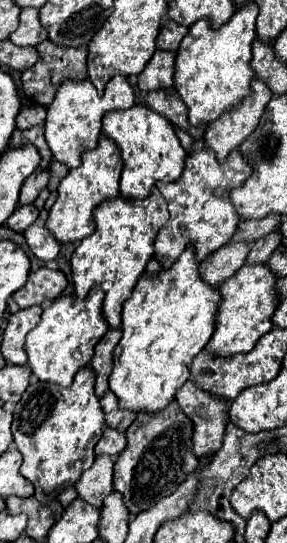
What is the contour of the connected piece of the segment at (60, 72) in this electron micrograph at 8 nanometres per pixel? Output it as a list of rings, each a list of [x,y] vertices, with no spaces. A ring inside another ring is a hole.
[[[45,40],[37,50],[39,62],[21,76],[25,94],[37,104],[49,106],[63,80],[87,78],[87,48],[61,48],[59,44]]]

